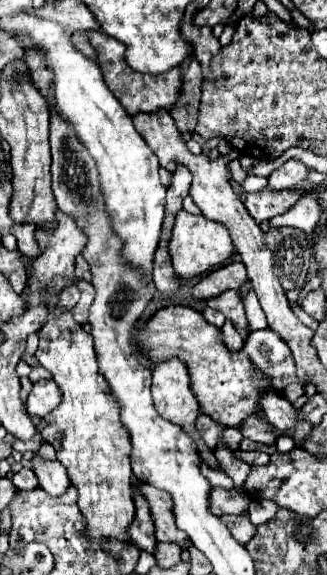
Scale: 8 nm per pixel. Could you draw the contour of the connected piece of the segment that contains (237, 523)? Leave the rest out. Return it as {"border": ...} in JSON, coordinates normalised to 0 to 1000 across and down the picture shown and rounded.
{"border":[[[703,897],[703,901],[679,901],[679,908],[703,915],[703,925],[740,946],[758,946],[765,936],[783,929],[783,915],[758,904],[758,897]]]}

